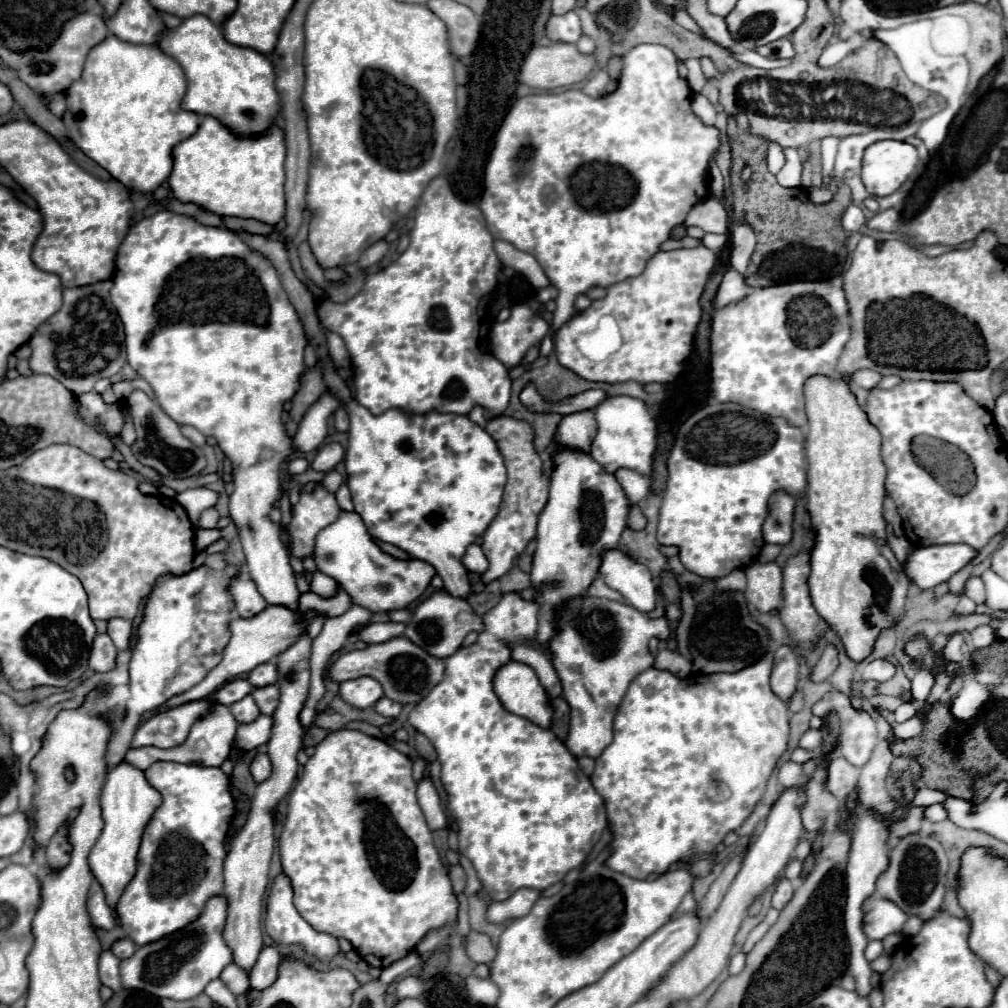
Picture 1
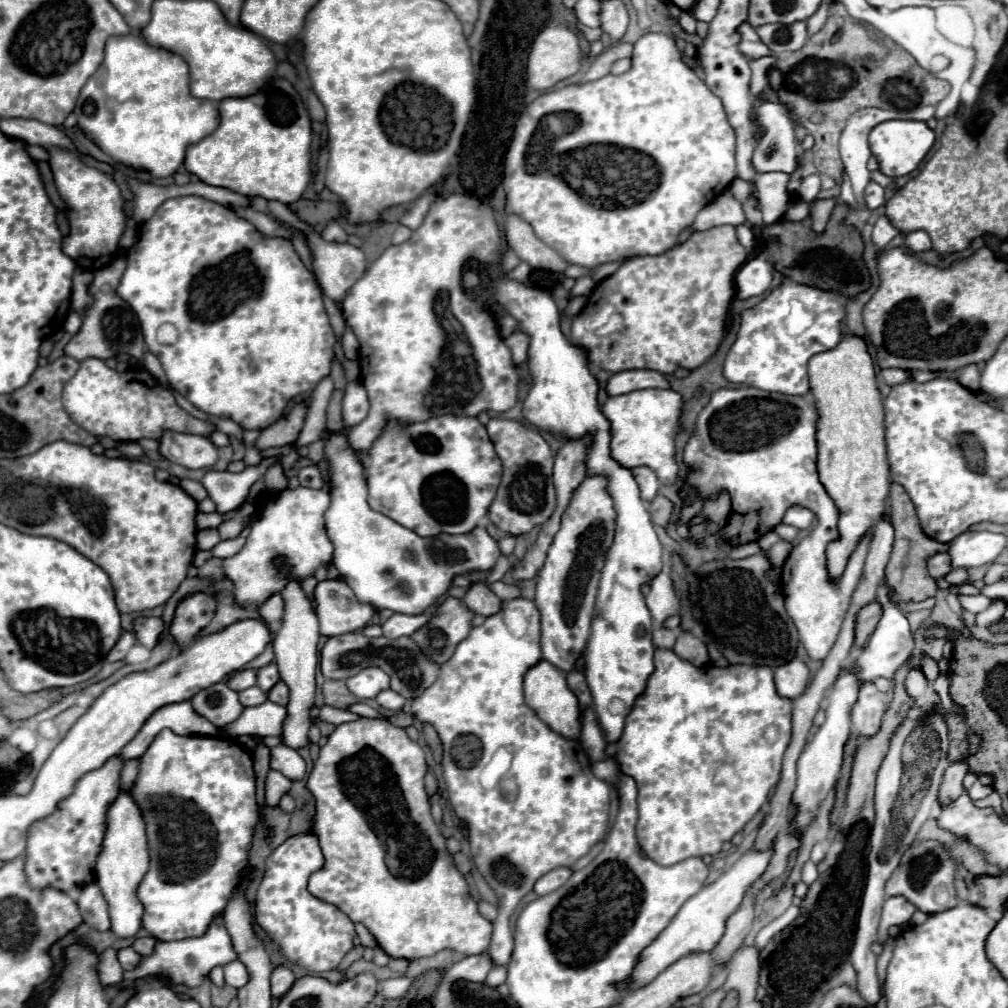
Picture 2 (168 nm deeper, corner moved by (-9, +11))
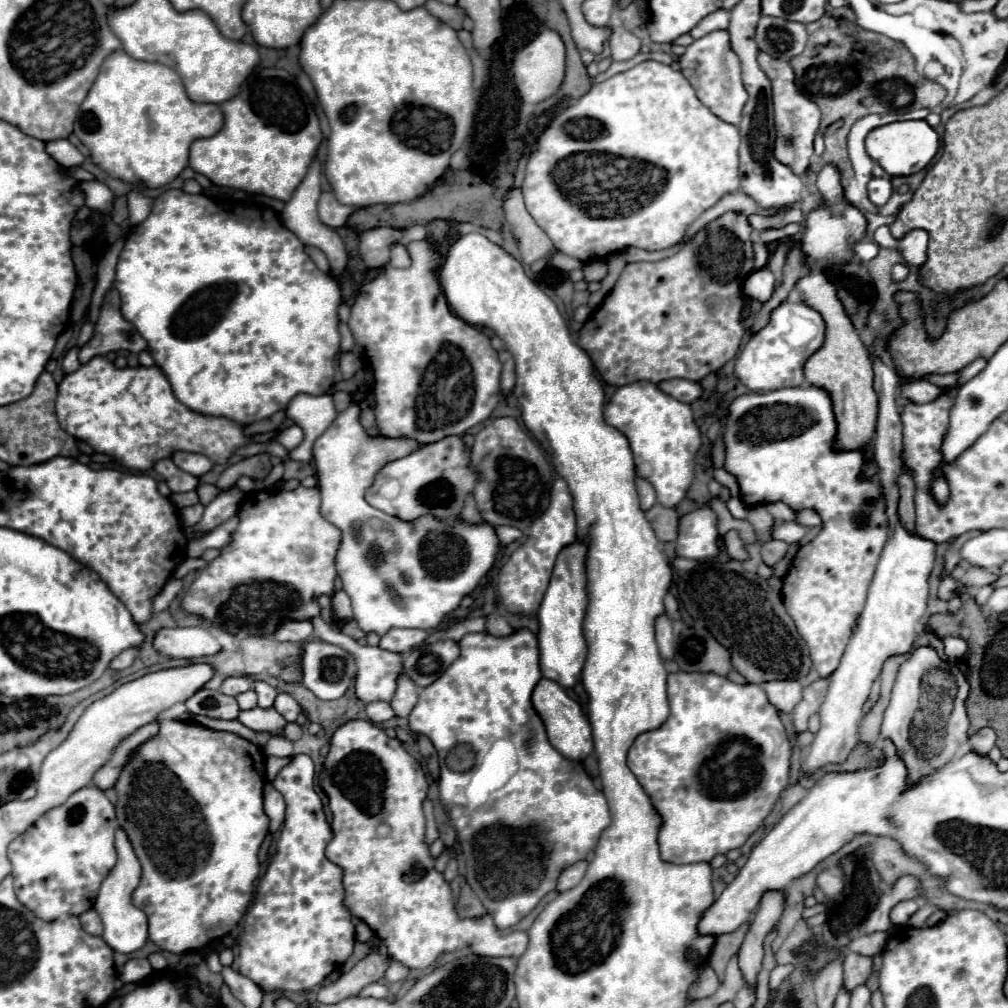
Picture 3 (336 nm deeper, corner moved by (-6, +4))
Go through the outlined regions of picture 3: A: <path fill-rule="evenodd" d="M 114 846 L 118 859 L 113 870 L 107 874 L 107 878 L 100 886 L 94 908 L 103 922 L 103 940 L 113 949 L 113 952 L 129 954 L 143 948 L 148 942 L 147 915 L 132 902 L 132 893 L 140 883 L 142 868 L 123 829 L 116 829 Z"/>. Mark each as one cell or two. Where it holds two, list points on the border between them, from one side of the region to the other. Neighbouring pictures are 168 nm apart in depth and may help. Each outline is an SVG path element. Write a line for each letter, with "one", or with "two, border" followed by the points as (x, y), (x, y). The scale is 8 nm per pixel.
A: one

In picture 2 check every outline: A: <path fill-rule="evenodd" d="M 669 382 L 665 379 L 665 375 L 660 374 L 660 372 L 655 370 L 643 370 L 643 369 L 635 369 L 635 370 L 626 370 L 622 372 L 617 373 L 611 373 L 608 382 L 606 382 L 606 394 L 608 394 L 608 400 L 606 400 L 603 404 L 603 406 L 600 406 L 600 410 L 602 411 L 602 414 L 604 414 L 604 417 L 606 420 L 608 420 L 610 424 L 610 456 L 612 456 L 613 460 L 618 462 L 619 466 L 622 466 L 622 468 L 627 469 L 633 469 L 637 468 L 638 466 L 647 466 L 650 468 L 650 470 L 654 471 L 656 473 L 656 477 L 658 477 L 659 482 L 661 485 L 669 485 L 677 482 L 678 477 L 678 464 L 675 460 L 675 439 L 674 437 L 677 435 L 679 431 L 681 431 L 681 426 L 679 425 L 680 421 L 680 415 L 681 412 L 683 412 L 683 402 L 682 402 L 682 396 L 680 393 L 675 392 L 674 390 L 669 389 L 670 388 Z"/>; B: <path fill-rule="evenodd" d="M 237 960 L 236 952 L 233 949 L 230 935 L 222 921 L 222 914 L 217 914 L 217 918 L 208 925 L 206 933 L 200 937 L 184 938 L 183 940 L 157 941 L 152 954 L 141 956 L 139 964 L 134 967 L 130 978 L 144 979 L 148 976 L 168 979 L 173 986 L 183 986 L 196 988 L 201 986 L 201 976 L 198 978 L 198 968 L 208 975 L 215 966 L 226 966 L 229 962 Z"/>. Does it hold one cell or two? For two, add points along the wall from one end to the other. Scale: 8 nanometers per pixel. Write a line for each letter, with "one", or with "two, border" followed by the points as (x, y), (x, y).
A: two, border (668, 389), (646, 387), (609, 396)
B: one

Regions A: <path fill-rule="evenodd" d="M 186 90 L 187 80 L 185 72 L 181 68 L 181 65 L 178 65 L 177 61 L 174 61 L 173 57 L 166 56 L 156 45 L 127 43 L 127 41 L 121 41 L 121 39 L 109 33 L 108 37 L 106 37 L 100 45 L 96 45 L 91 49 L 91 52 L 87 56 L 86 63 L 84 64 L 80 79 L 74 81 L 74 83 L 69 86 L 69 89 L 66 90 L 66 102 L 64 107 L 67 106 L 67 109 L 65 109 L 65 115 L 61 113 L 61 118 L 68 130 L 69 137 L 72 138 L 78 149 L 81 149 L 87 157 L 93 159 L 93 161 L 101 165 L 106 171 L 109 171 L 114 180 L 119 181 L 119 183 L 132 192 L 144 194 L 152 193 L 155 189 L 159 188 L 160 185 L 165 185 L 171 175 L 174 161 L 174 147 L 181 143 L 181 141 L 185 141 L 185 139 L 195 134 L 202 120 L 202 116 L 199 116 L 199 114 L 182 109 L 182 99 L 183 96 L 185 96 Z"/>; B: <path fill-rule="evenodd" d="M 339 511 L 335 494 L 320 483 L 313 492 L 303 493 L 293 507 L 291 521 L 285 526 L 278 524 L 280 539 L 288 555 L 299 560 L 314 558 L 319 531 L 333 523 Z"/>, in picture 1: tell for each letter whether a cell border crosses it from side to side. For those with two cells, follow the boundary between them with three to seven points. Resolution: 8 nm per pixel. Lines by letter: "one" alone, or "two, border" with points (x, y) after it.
A: one
B: one

